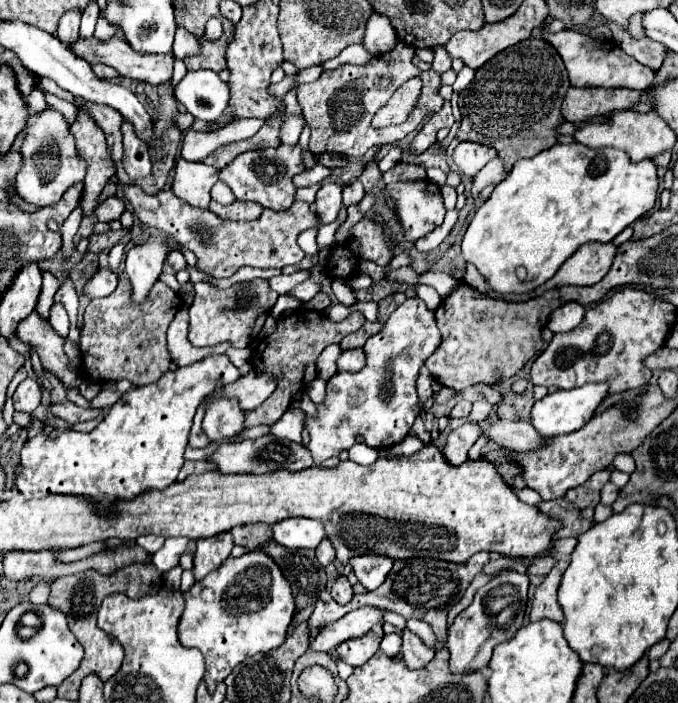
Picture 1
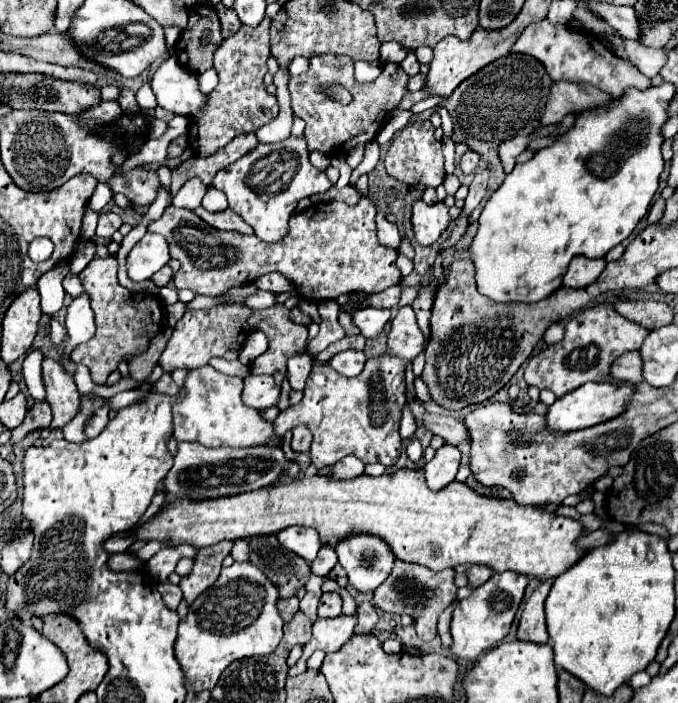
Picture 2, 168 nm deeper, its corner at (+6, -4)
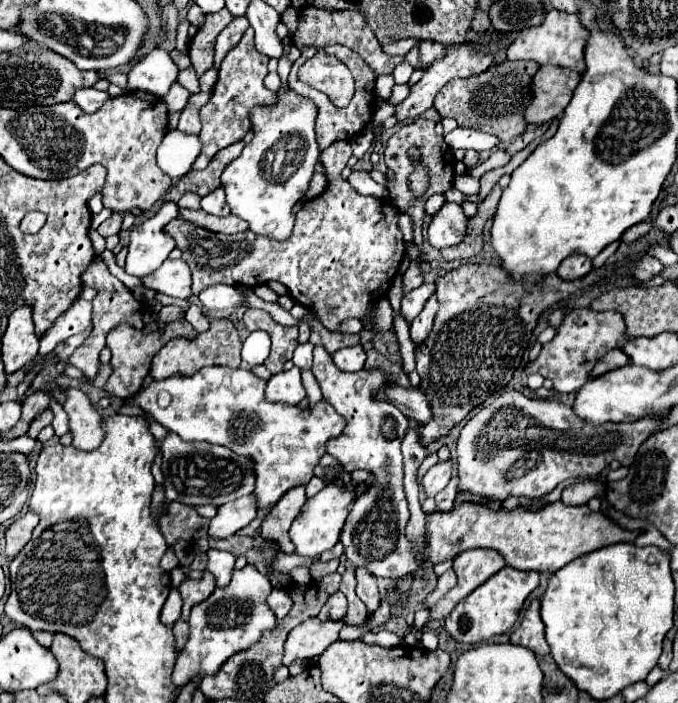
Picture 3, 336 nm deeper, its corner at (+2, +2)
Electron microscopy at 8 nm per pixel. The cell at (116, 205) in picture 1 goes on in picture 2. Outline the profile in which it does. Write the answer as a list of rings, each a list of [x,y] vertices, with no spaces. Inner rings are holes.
[[[101,212],[99,214],[99,226],[97,226],[97,236],[109,240],[115,230],[119,230],[121,218],[115,212]]]

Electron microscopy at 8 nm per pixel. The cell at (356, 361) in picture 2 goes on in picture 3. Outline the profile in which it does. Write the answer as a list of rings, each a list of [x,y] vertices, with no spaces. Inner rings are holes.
[[[361,346],[341,348],[333,354],[333,362],[343,372],[359,372],[365,364],[365,350]]]

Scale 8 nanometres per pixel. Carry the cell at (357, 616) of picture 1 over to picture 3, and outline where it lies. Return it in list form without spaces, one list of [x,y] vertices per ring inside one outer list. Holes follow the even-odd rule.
[[[309,618],[301,626],[295,626],[285,642],[285,654],[283,654],[283,666],[289,666],[295,660],[311,660],[313,656],[319,656],[329,644],[333,644],[339,638],[339,630],[343,628],[343,622],[321,622],[319,618]]]

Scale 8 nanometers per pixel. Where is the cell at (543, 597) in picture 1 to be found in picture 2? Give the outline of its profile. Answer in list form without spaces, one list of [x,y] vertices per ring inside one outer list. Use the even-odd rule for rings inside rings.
[[[543,580],[541,586],[531,594],[531,598],[525,602],[517,638],[519,640],[531,640],[531,642],[547,642],[547,624],[545,624],[545,598],[551,590],[553,580]]]

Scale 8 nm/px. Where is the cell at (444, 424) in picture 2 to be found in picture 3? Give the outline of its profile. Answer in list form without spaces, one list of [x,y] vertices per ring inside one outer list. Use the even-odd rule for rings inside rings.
[[[393,384],[393,386],[387,386],[385,390],[379,390],[379,394],[375,394],[375,398],[389,400],[407,418],[413,418],[421,424],[425,424],[431,418],[431,408],[427,404],[425,394],[419,388],[401,388],[401,386]]]

